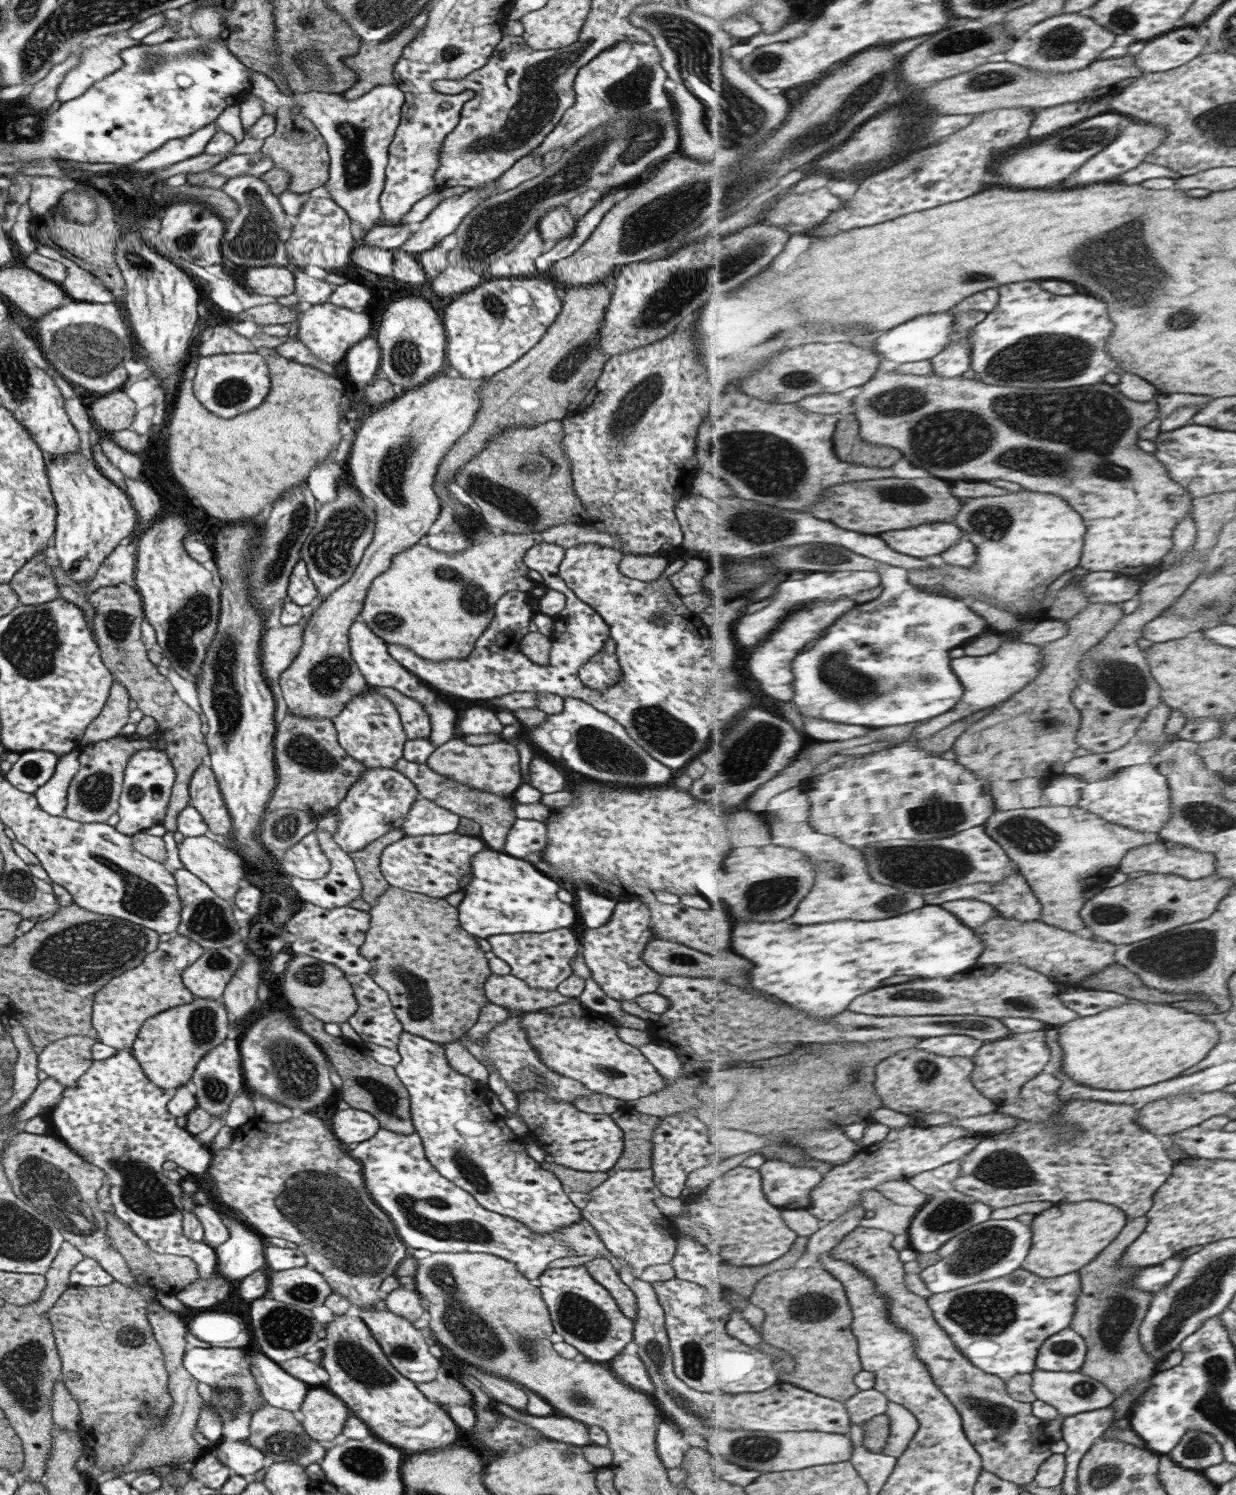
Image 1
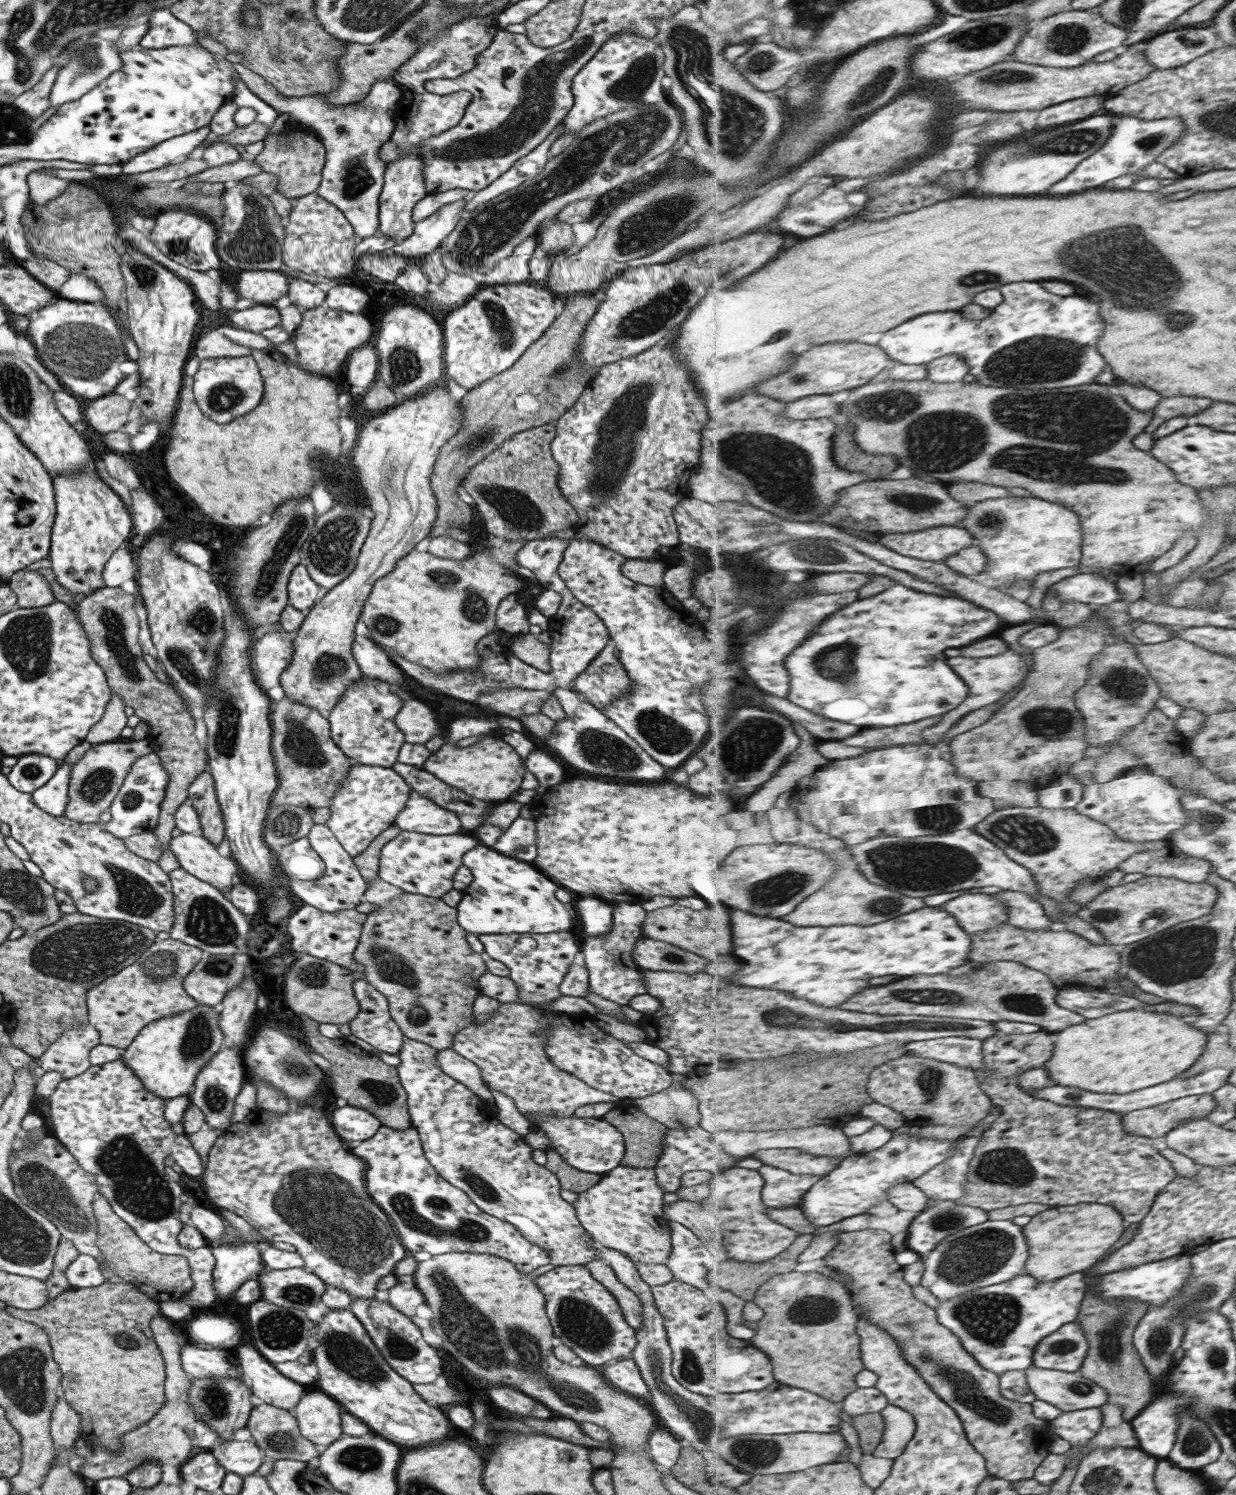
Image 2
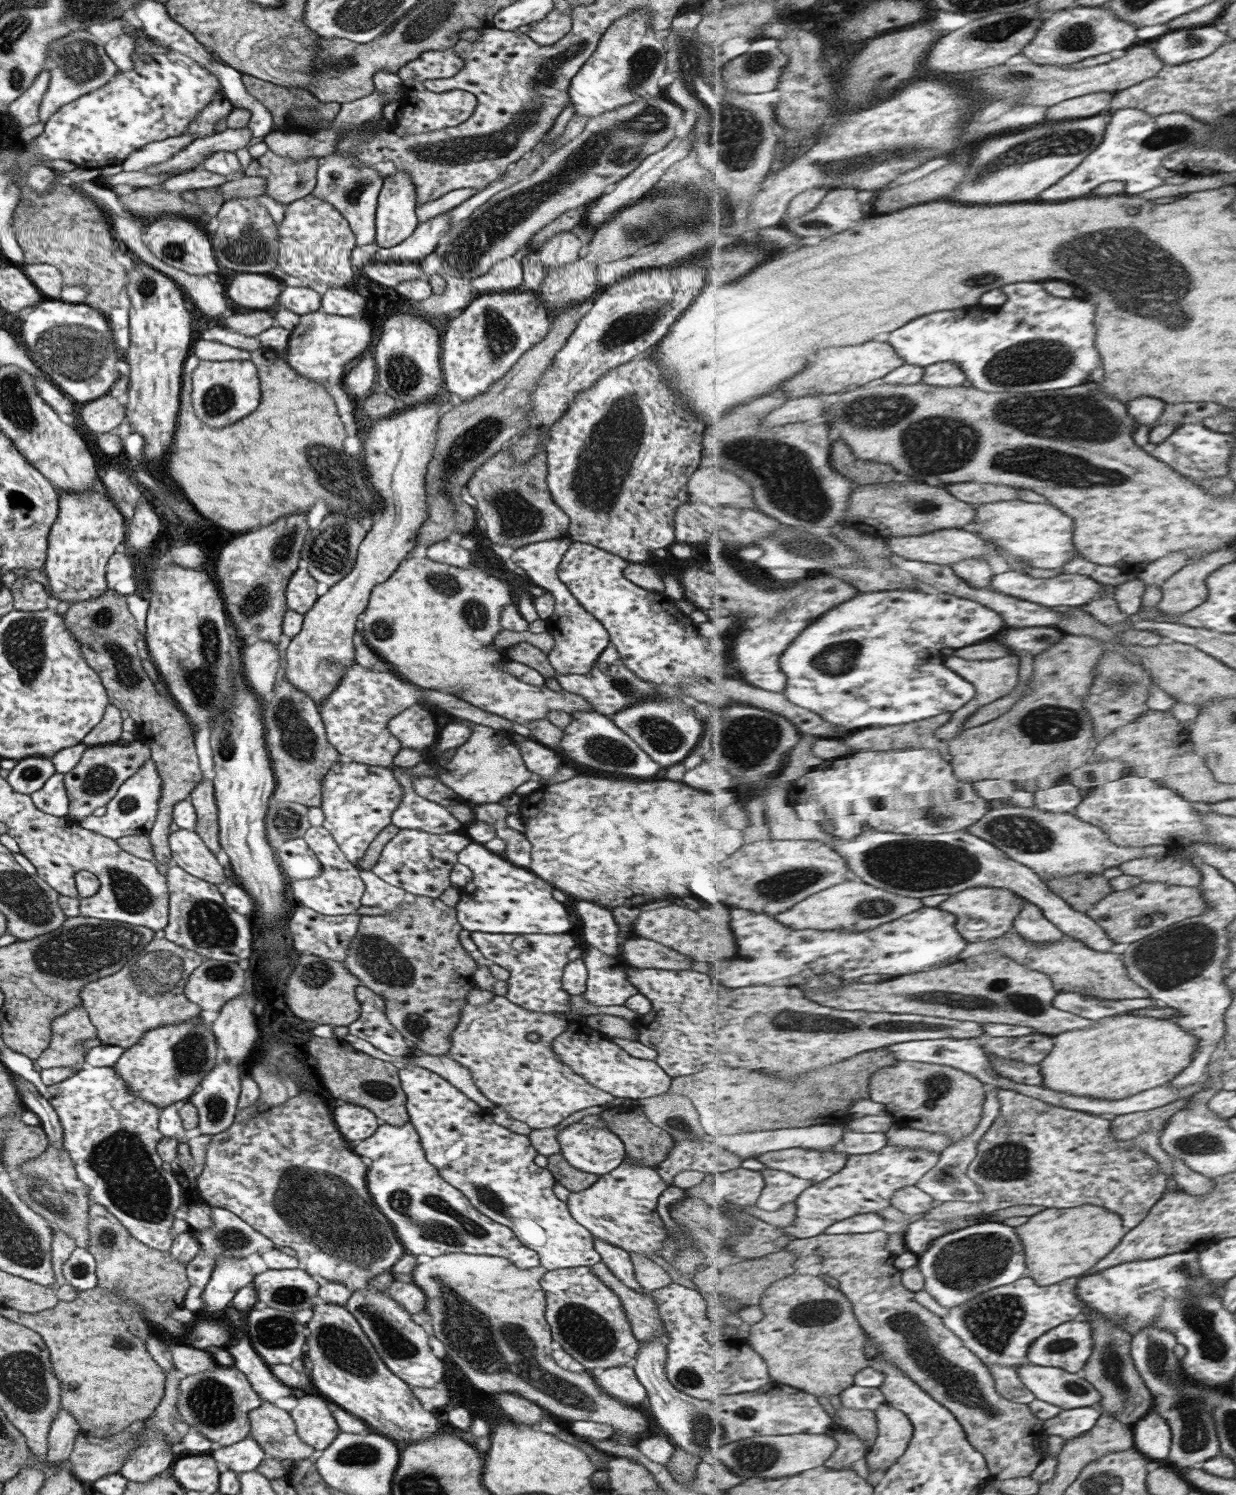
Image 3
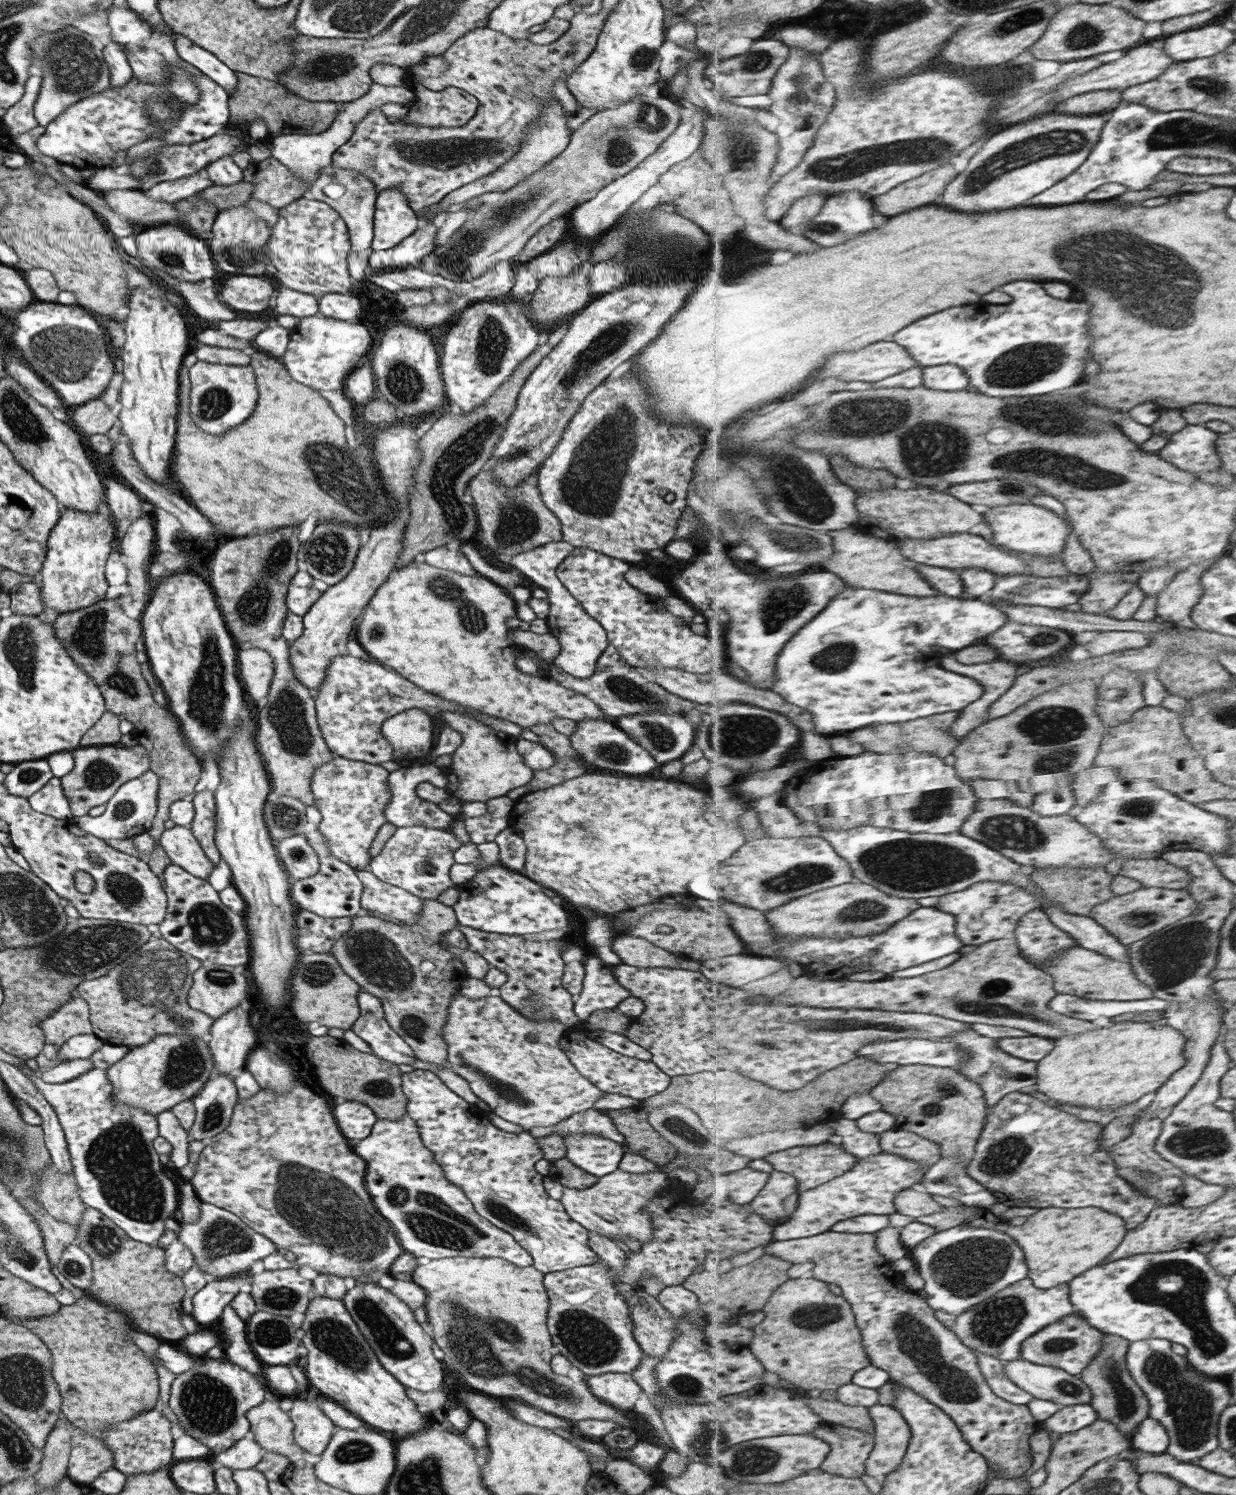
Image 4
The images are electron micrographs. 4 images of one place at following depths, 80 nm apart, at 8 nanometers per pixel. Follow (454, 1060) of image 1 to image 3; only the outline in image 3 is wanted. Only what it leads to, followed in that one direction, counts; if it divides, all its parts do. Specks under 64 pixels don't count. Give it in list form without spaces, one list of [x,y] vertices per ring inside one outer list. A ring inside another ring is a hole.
[[[419,1055],[416,1058],[406,1058],[406,1063],[433,1071],[437,1076],[446,1080],[452,1087],[457,1088],[460,1093],[463,1093],[469,1100],[472,1100],[481,1108],[488,1111],[494,1108],[492,1102],[487,1100],[487,1097],[482,1092],[479,1092],[479,1089],[475,1086],[468,1068],[453,1062],[449,1056]]]

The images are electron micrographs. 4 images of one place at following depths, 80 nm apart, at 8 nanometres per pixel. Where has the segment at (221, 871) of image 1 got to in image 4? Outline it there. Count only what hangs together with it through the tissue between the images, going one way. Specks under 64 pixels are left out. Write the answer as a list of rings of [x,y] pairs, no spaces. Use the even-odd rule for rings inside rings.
[[[175,825],[165,829],[159,836],[159,846],[171,864],[181,867],[191,876],[206,880],[213,870],[214,864],[203,854],[189,826]]]

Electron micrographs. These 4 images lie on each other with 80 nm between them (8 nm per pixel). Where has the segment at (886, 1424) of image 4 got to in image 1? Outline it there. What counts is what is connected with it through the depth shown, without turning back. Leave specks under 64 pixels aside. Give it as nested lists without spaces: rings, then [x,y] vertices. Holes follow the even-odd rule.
[[[893,1401],[888,1404],[886,1415],[890,1418],[892,1429],[889,1442],[884,1445],[884,1453],[899,1458],[916,1437],[920,1422],[914,1412]]]

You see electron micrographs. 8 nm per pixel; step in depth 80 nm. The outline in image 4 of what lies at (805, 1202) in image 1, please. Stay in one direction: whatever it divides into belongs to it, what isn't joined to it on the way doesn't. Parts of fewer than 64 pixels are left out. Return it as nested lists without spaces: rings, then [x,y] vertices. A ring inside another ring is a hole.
[[[778,1170],[770,1172],[770,1177],[766,1187],[760,1195],[750,1202],[749,1206],[763,1218],[787,1220],[785,1203],[786,1199],[800,1192],[800,1184],[795,1180],[795,1176],[783,1173]]]

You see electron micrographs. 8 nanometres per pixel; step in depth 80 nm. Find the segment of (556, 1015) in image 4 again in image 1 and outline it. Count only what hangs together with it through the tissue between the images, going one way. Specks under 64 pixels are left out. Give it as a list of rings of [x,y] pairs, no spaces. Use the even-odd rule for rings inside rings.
[[[556,928],[542,933],[500,934],[485,938],[494,954],[510,966],[510,975],[522,980],[528,987],[556,990],[556,986],[572,974],[570,958],[575,955],[579,943],[569,928]]]

